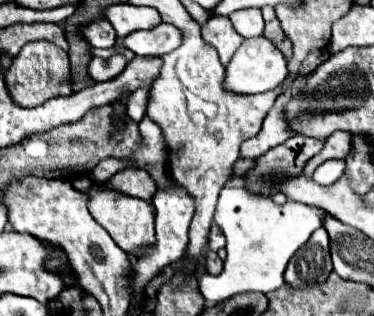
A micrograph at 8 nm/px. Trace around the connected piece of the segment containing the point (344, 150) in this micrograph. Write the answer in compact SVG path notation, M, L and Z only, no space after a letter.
M335 131L327 141L325 141L325 147L305 165L303 169L303 175L305 177L311 177L311 173L323 163L323 161L329 161L329 159L347 159L353 151L353 135L349 133L343 133L343 131Z

